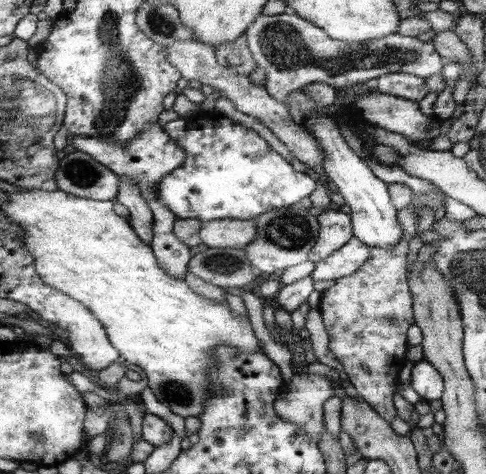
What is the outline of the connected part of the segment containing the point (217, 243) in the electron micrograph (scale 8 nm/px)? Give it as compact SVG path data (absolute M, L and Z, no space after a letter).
M220 219L203 221L199 235L208 248L246 249L258 232L254 219Z

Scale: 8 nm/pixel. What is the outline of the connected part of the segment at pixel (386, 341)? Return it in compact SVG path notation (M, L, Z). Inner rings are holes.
M438 189L424 196L413 197L411 203L398 211L398 220L405 236L392 249L370 248L370 257L354 274L335 280L335 284L323 292L319 311L328 336L329 349L344 365L350 382L361 396L384 420L396 416L392 396L396 392L398 370L404 366L404 354L408 350L406 330L414 324L412 297L406 282L406 260L411 238L416 235L414 208L428 206L434 212L445 204L446 195Z

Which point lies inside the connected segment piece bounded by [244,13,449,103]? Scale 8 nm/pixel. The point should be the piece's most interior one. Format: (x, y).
(294, 52)

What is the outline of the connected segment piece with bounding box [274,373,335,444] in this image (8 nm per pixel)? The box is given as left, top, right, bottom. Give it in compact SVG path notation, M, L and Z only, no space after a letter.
M295 374L278 388L274 408L287 421L300 425L307 432L309 441L317 444L325 428L324 403L330 394L335 395L332 386L324 375Z

